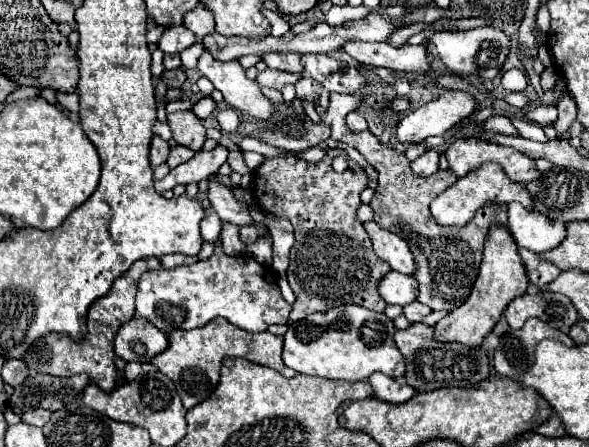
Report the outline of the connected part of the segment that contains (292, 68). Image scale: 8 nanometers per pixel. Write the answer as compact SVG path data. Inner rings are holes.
M266 54L262 60L266 62L268 68L304 74L304 68L300 66L300 56L298 54Z

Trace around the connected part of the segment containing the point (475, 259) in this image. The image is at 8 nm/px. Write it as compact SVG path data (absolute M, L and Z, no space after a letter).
M330 94L330 106L326 114L322 114L322 122L326 122L332 128L334 140L340 140L356 148L368 160L368 164L372 164L380 172L378 188L374 198L370 200L370 206L374 210L374 220L384 230L398 234L412 250L412 256L416 262L414 278L420 284L420 292L416 300L424 302L432 310L452 312L454 308L464 304L464 300L470 296L470 290L478 276L482 250L484 250L484 242L488 238L490 226L492 224L504 226L508 218L506 216L508 206L484 206L484 210L478 210L476 218L472 218L472 222L468 222L468 226L464 228L438 226L430 216L430 202L454 184L458 178L450 170L440 170L428 178L414 176L410 170L408 158L402 152L380 144L380 140L374 134L370 132L348 134L345 117L349 112L356 110L358 104L360 104L358 94L352 94L352 96Z

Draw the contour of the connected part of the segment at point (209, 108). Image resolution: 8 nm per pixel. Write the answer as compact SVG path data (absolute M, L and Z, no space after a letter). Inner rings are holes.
M204 96L204 98L200 98L200 102L194 106L194 114L204 120L204 118L208 118L208 116L214 112L214 108L216 108L216 102L214 102L210 96Z

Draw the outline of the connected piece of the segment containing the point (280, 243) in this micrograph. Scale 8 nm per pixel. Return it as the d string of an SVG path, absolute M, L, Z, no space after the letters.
M251 207L250 215L252 219L257 223L257 221L264 222L270 230L273 242L273 261L272 268L277 268L277 274L280 274L278 278L278 286L280 286L280 292L284 299L293 304L295 302L295 295L288 282L286 282L286 272L289 265L289 255L290 249L294 245L294 228L288 220L282 220L282 218L274 218L270 214L263 214L259 208Z

